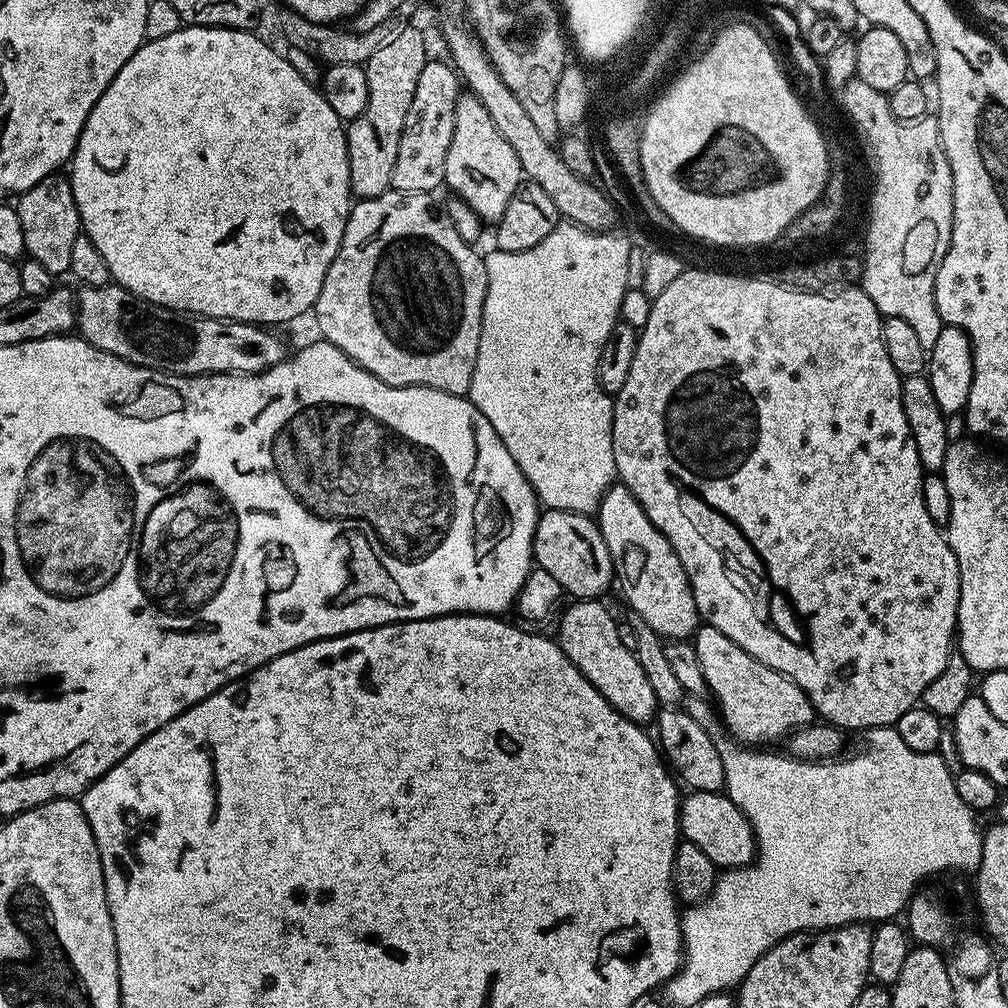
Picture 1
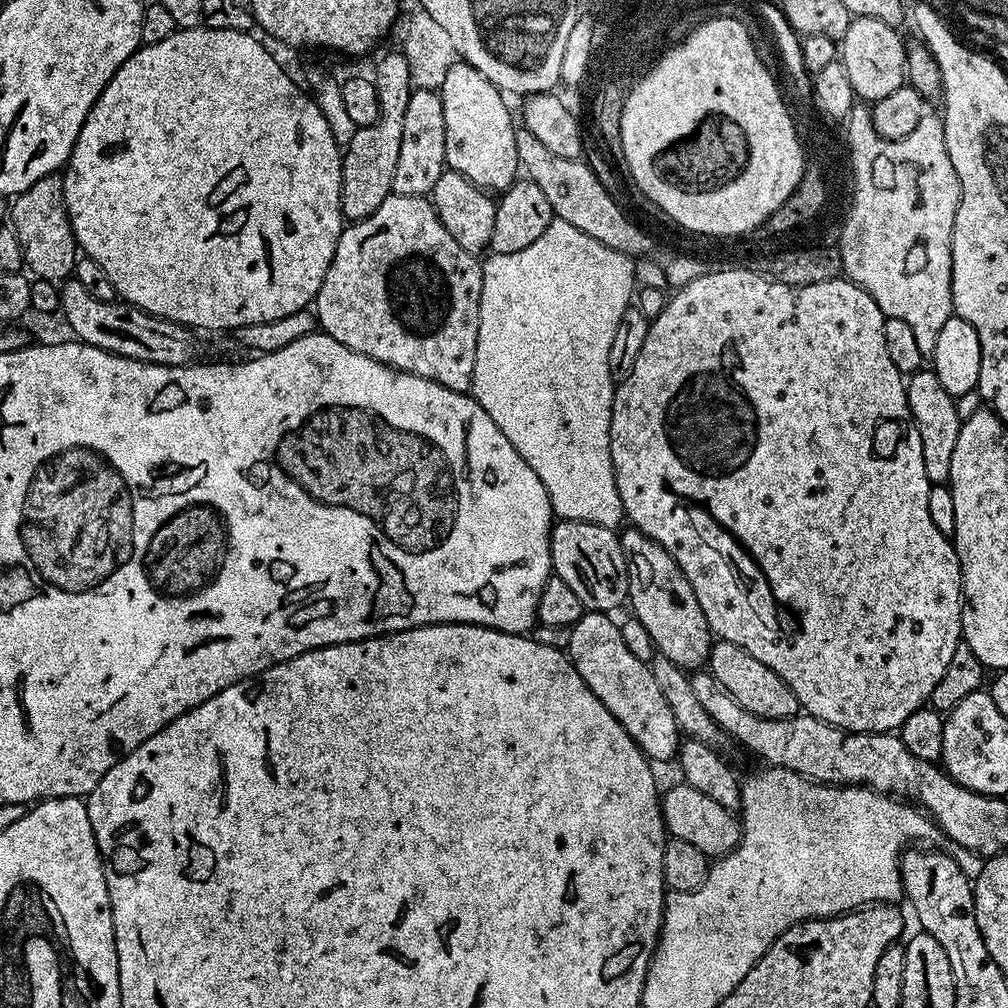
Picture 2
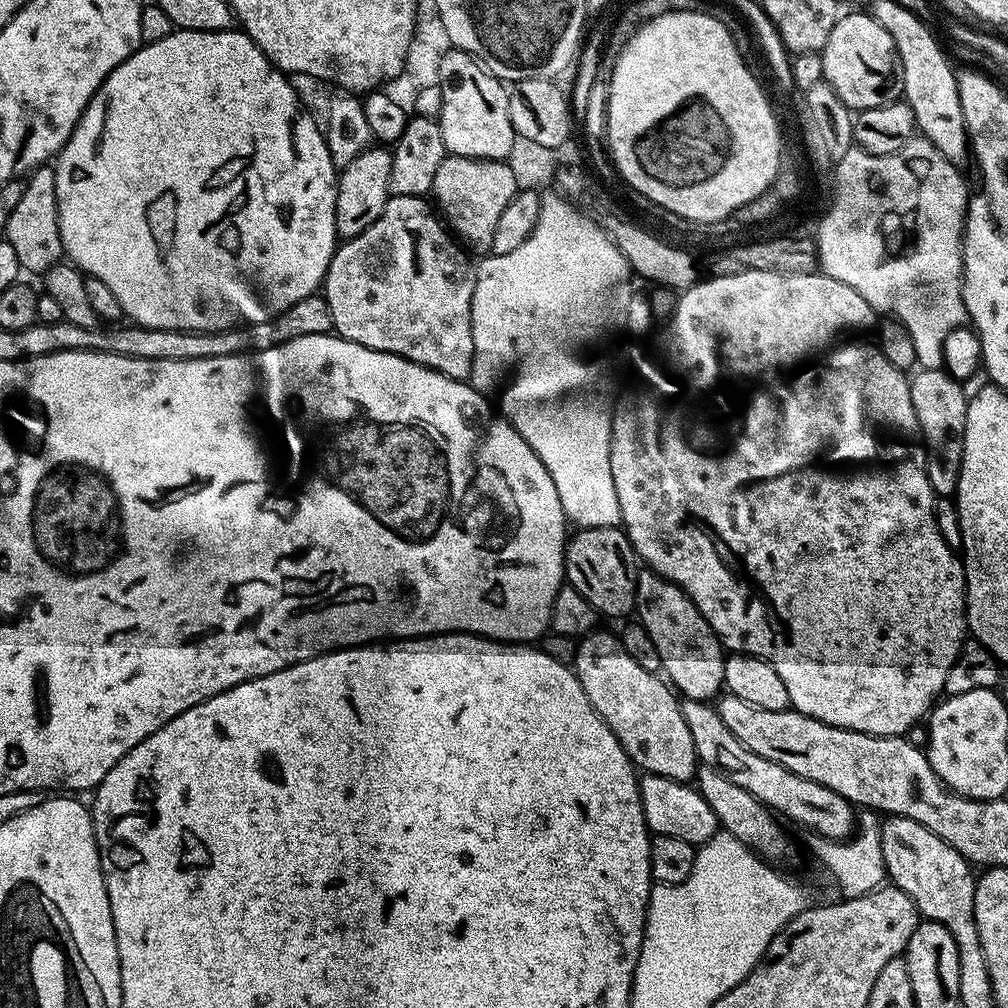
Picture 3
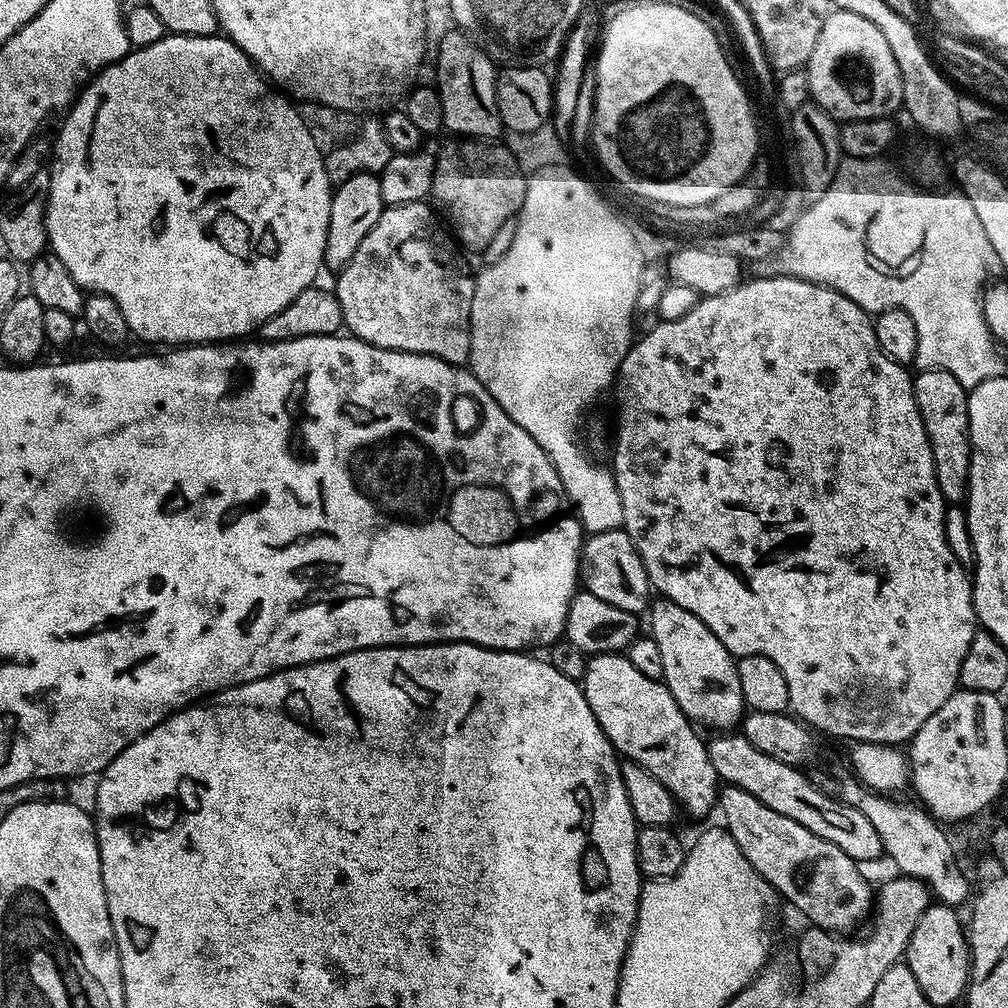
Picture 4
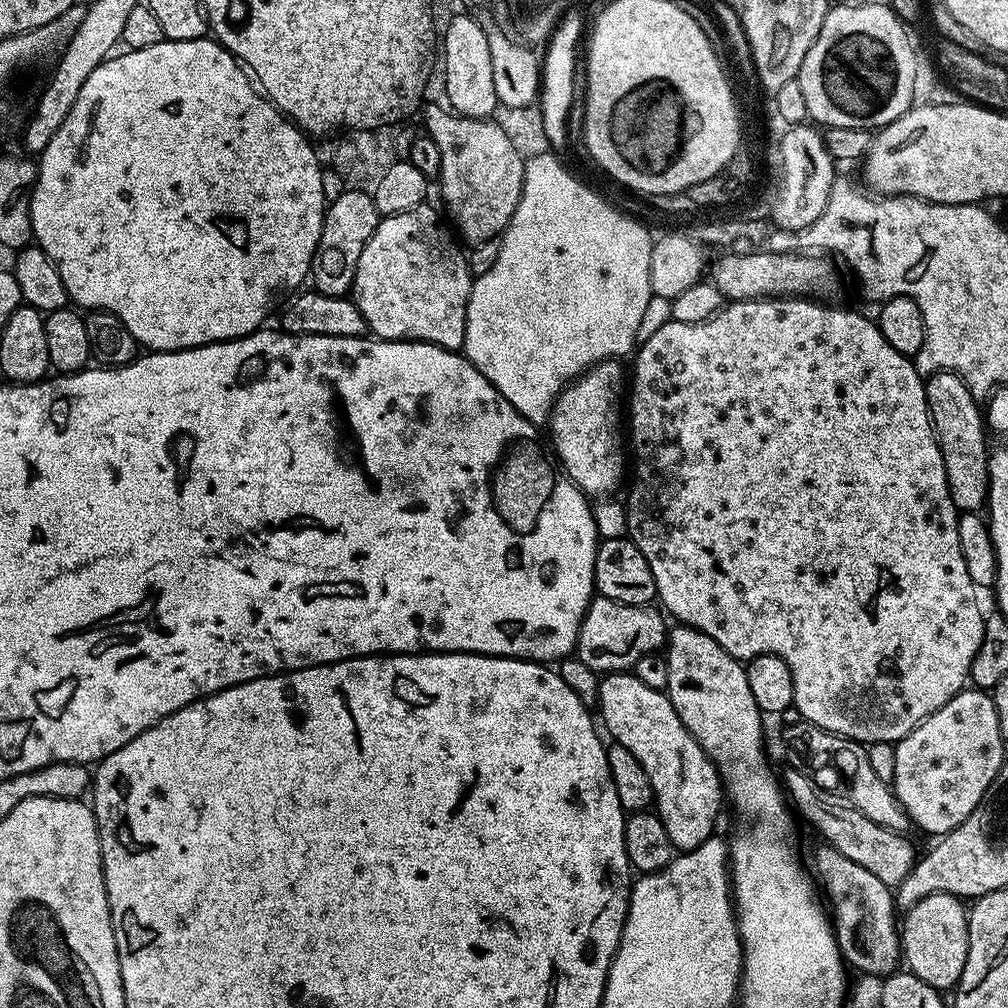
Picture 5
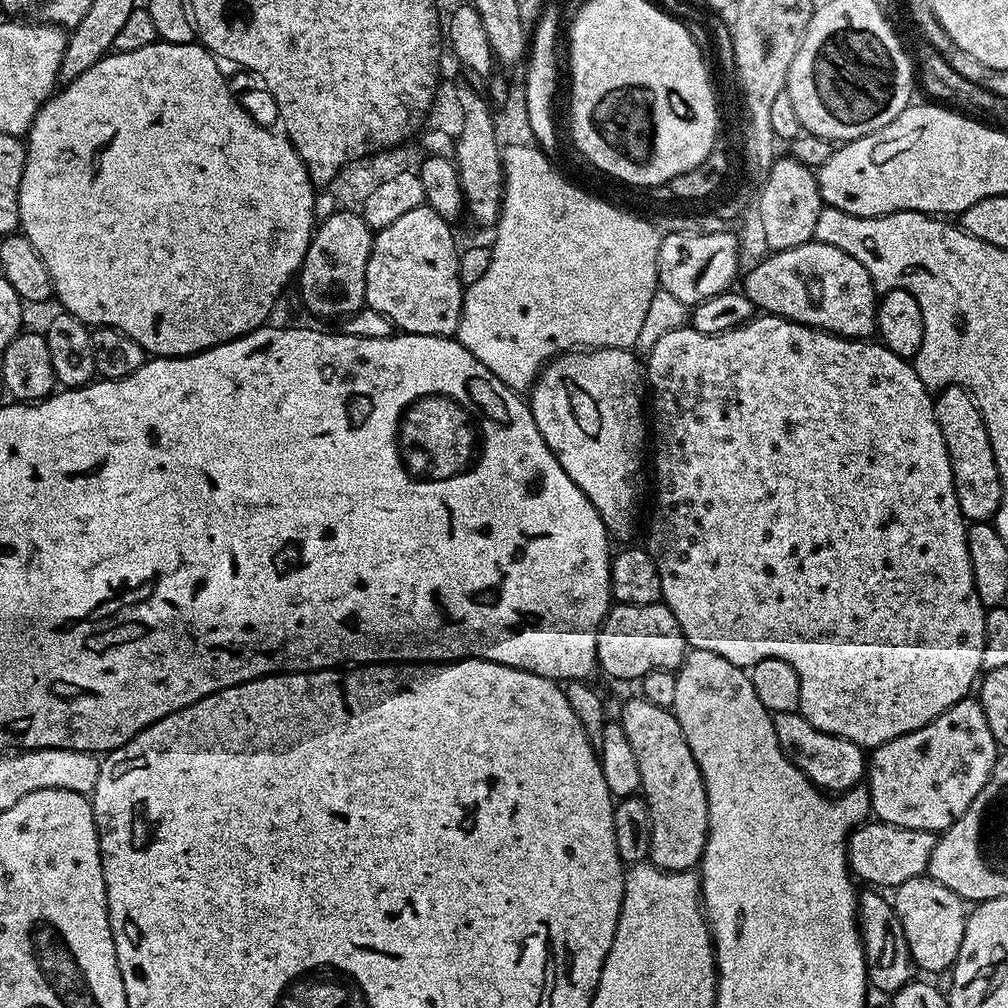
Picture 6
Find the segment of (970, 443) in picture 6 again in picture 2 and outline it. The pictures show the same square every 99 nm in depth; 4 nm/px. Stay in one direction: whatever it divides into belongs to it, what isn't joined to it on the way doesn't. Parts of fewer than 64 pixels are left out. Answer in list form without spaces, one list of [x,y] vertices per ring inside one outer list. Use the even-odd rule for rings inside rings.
[[[921,370],[907,377],[908,405],[916,420],[916,429],[922,438],[922,466],[926,466],[926,478],[934,484],[947,484],[950,474],[950,457],[958,442],[962,412],[956,409],[957,397],[946,392],[932,370]]]

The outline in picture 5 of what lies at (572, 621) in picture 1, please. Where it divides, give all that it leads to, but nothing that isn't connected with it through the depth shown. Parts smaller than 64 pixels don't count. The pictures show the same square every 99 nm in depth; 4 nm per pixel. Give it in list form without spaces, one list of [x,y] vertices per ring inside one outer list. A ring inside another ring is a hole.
[[[631,671],[610,672],[610,673],[607,673],[607,675],[605,675],[603,677],[603,679],[601,679],[601,680],[604,680],[604,681],[602,681],[601,684],[600,684],[600,716],[601,717],[599,716],[599,719],[602,721],[602,724],[603,724],[602,719],[604,719],[604,724],[605,724],[606,727],[608,727],[609,734],[613,736],[611,739],[613,741],[615,741],[615,743],[621,744],[621,746],[623,748],[625,748],[626,750],[630,750],[630,754],[634,754],[634,758],[638,758],[638,762],[642,766],[642,770],[646,770],[646,778],[650,778],[650,786],[652,787],[652,795],[654,797],[654,811],[655,811],[656,815],[660,817],[660,821],[662,822],[662,826],[666,826],[666,834],[670,834],[670,842],[672,843],[673,849],[679,850],[680,852],[689,852],[690,850],[694,850],[698,846],[702,846],[702,842],[706,842],[707,840],[713,839],[715,832],[712,832],[712,831],[715,830],[716,819],[718,819],[719,816],[720,816],[720,803],[722,803],[723,800],[724,800],[724,803],[725,803],[725,800],[726,800],[726,792],[725,792],[725,789],[722,787],[722,776],[721,776],[721,773],[717,772],[716,766],[715,766],[715,764],[713,764],[711,758],[709,756],[707,756],[706,753],[704,753],[704,751],[702,750],[702,746],[698,746],[698,742],[690,734],[690,730],[686,730],[686,726],[682,722],[682,718],[678,718],[678,714],[676,713],[676,708],[670,702],[670,698],[668,697],[667,691],[659,692],[658,690],[654,690],[650,686],[646,686],[646,682],[638,682],[638,678]]]

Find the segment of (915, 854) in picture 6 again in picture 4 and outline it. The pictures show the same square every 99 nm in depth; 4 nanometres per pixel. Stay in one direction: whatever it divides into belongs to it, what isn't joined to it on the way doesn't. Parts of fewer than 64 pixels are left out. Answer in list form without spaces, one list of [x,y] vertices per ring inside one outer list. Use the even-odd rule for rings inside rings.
[[[742,734],[713,736],[716,737],[707,741],[710,762],[725,785],[733,784],[754,794],[754,798],[770,806],[770,810],[794,818],[794,822],[806,826],[806,830],[814,830],[818,838],[826,838],[826,842],[834,842],[838,850],[846,850],[854,861],[876,860],[885,855],[882,838],[878,836],[878,830],[874,830],[870,818],[866,818],[866,814],[854,806],[844,803],[843,799],[822,791],[819,783],[812,781],[811,784],[797,765],[782,762],[770,754],[762,754],[762,750],[754,747]]]

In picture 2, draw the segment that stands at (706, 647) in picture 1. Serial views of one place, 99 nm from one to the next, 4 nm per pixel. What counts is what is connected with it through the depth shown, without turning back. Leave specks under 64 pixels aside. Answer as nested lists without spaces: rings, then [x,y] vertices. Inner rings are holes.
[[[717,639],[708,655],[706,668],[714,674],[714,678],[718,678],[718,682],[722,682],[726,690],[730,690],[738,703],[746,706],[746,710],[755,716],[773,720],[795,716],[801,711],[794,690],[790,690],[790,686],[786,686],[786,682],[782,682],[782,678],[778,678],[778,674],[774,674],[766,662],[758,662],[754,654],[746,654],[746,650],[742,650],[742,646],[734,646],[734,642]]]

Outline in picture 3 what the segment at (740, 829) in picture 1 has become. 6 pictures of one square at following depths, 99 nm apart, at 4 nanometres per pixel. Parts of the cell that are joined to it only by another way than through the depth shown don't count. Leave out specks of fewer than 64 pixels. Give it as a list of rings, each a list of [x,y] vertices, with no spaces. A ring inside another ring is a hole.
[[[653,772],[641,775],[639,781],[642,814],[646,818],[649,833],[682,838],[682,842],[699,846],[707,840],[713,840],[721,831],[714,810],[710,810],[710,802],[706,802],[706,798],[702,798],[702,794],[691,783],[671,780]]]

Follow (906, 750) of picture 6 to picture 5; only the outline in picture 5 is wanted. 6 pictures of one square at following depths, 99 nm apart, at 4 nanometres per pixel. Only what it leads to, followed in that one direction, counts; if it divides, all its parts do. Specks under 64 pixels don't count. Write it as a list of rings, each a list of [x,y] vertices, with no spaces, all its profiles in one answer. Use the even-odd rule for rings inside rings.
[[[975,686],[965,687],[963,692],[958,693],[954,698],[950,698],[950,702],[946,702],[946,706],[942,706],[934,714],[927,716],[927,718],[910,734],[906,734],[901,740],[895,741],[891,751],[892,750],[892,776],[890,775],[890,787],[896,794],[896,801],[898,801],[898,803],[903,806],[904,811],[907,812],[909,821],[911,821],[915,827],[917,824],[922,831],[929,832],[932,838],[939,838],[946,835],[950,830],[962,826],[962,822],[966,822],[966,818],[970,818],[974,806],[978,806],[978,802],[982,802],[982,798],[986,794],[990,782],[994,782],[998,770],[1006,762],[1006,749],[1002,746],[1002,738],[998,730],[998,710],[994,710],[994,702],[992,701],[991,695],[989,695],[987,691],[981,690]]]

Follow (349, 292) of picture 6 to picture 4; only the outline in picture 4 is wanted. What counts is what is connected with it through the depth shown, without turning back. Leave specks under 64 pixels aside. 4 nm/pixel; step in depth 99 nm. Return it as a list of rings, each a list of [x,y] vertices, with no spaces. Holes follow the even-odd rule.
[[[361,170],[352,175],[348,181],[342,182],[332,193],[330,202],[330,222],[326,230],[326,246],[324,247],[324,261],[322,268],[325,273],[332,272],[330,276],[321,275],[318,286],[327,292],[333,291],[336,286],[336,276],[354,258],[354,250],[362,246],[362,238],[374,230],[378,218],[384,213],[386,205],[380,189],[380,177],[368,170]]]

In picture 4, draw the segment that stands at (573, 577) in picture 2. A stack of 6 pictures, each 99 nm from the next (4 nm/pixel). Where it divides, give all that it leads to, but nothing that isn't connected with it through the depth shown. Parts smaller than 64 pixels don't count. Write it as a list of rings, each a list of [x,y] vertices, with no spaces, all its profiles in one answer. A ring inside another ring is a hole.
[[[622,530],[594,532],[587,537],[582,548],[582,576],[585,581],[588,579],[587,592],[594,594],[594,598],[602,598],[602,602],[610,602],[610,606],[618,606],[618,610],[640,614],[643,613],[644,607],[644,611],[649,607],[648,595],[653,595],[654,589],[651,582],[648,581],[646,566],[638,554],[634,542]]]

